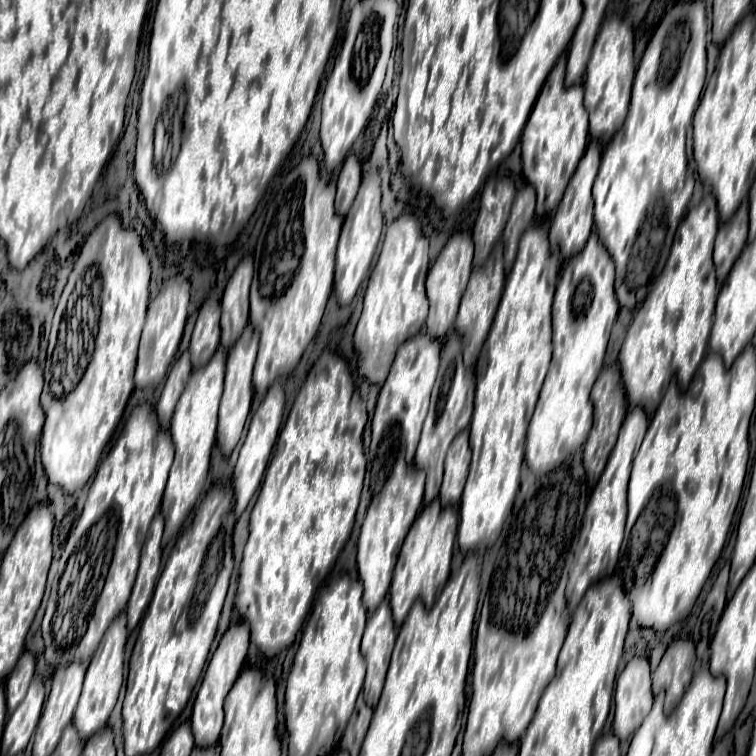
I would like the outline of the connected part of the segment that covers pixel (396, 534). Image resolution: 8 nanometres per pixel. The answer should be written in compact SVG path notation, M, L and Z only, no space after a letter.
M400 461L394 465L392 475L386 479L382 491L374 493L374 497L370 499L370 505L360 529L360 537L358 537L358 557L356 557L358 575L364 585L362 599L368 611L374 611L378 603L384 599L384 595L388 593L400 545L422 507L424 477L426 477L424 471Z

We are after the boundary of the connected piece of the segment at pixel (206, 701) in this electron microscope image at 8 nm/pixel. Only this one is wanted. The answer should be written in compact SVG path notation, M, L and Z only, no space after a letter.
M232 621L230 627L226 629L226 633L222 635L208 667L206 667L206 673L202 677L202 683L200 683L200 689L196 693L196 701L194 701L194 707L192 707L192 733L194 733L194 741L196 745L214 745L220 737L220 729L222 729L222 721L224 721L224 711L222 711L222 705L224 705L224 699L228 695L228 691L232 689L242 665L244 665L244 659L246 659L246 651L248 651L248 641L250 641L250 633L248 633L248 623L246 621Z

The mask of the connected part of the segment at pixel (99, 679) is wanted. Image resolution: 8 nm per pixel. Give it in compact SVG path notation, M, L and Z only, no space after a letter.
M120 613L120 617L116 617L116 621L112 621L112 625L108 627L108 633L104 633L104 641L100 641L100 649L96 649L96 653L88 665L86 677L84 677L82 695L80 695L76 713L74 713L74 725L82 737L82 743L106 725L106 721L114 709L114 703L116 703L120 687L122 687L122 665L124 665L126 637L128 637L126 613Z

